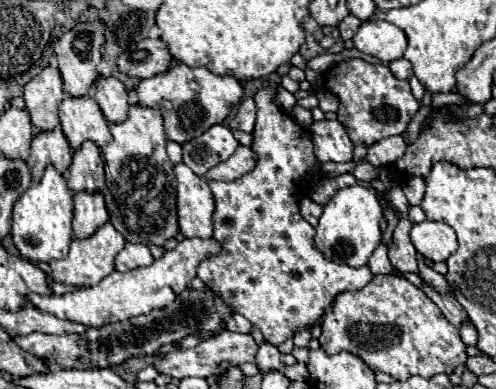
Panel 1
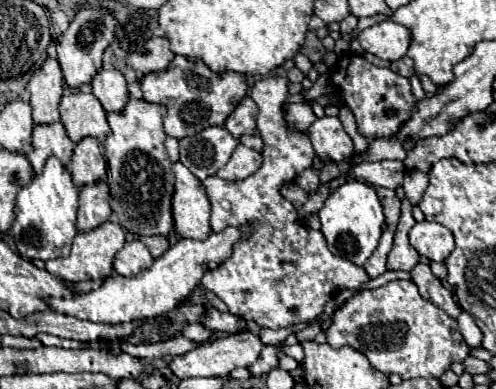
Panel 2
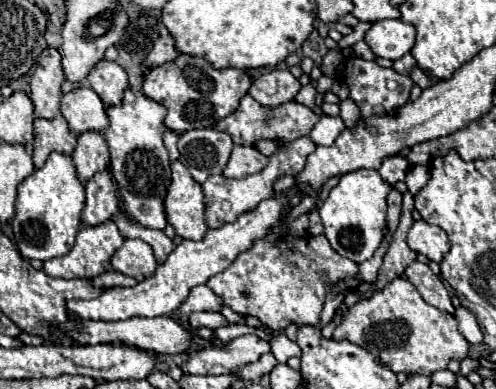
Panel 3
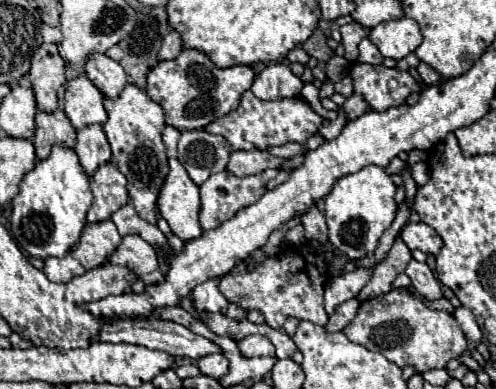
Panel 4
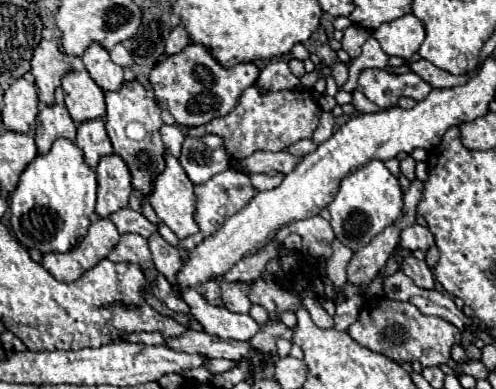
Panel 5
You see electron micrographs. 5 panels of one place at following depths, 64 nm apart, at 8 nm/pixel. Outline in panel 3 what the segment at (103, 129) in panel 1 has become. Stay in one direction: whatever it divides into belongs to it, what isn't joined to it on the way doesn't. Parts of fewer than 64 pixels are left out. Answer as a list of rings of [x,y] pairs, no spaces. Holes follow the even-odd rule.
[[[90,86],[74,88],[62,96],[60,104],[62,116],[68,120],[68,126],[76,136],[86,130],[104,130],[108,126],[104,102]]]

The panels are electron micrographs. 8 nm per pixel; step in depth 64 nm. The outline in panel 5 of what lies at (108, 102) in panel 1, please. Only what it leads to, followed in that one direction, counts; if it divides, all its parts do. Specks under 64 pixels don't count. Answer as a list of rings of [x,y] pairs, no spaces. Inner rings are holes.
[[[92,42],[86,48],[86,52],[82,56],[82,62],[84,62],[88,74],[92,76],[92,80],[102,90],[116,90],[124,82],[122,68],[110,60],[108,50],[104,46],[100,46],[98,42]]]

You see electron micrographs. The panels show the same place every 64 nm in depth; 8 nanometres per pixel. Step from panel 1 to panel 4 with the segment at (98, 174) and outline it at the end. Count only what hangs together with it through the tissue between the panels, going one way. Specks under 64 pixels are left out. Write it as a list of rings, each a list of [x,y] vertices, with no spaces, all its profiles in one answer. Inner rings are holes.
[[[90,124],[80,128],[78,144],[74,146],[74,150],[80,158],[84,172],[88,172],[88,176],[92,176],[102,162],[108,162],[112,158],[108,138],[104,136],[104,130],[100,124]]]

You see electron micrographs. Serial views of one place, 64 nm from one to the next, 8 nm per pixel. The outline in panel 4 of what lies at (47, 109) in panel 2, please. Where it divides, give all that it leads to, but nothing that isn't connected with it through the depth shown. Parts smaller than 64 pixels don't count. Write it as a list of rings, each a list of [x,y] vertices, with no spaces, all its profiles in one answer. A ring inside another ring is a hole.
[[[40,44],[36,54],[32,56],[32,90],[36,96],[36,104],[44,112],[56,110],[56,90],[66,82],[66,60],[58,54],[56,44]]]

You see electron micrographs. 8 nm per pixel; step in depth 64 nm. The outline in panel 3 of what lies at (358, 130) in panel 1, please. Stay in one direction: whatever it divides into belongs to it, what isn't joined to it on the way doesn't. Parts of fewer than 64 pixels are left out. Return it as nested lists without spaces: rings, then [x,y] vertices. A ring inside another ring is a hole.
[[[352,56],[346,60],[340,78],[348,84],[350,88],[350,98],[360,106],[360,116],[368,118],[372,114],[388,114],[394,112],[396,108],[404,106],[410,98],[410,90],[414,86],[410,76],[398,74],[394,68],[382,68],[376,62],[362,60],[358,56]]]

